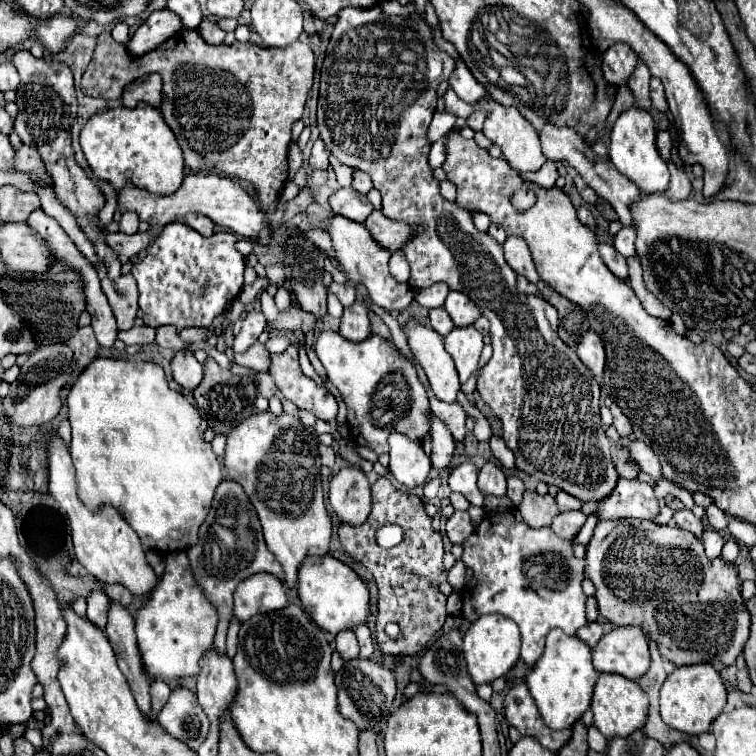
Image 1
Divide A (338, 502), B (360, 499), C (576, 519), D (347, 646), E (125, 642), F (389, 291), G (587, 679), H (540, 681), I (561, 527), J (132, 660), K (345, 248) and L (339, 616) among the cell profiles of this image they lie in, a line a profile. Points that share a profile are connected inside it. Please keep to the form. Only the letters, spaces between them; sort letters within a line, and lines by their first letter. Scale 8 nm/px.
A B
C I
D
E J
F K
G H
L

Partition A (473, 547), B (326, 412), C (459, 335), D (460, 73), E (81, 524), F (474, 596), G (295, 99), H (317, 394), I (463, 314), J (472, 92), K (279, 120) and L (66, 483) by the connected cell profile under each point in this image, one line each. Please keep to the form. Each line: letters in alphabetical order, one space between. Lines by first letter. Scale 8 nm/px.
A F
B H
C
D J
E L
G K
I

